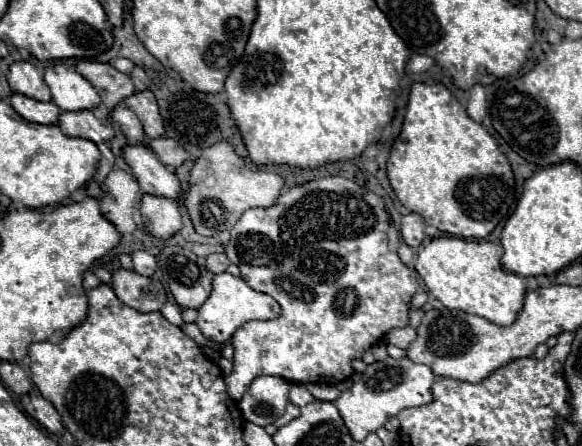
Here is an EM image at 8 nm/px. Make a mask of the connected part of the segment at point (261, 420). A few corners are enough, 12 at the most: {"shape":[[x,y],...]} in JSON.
{"shape":[[257,377],[239,403],[261,427],[289,403],[283,377]]}

